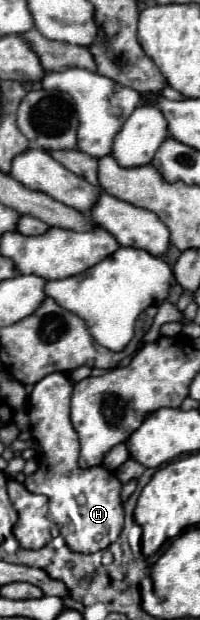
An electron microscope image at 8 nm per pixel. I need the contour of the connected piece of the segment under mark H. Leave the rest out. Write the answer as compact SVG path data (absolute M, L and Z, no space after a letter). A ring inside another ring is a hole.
M51 373L43 377L39 383L35 383L33 393L29 395L29 419L31 419L31 431L35 441L41 445L43 453L39 455L39 469L25 479L25 487L33 493L41 493L49 499L49 519L59 527L67 547L75 553L95 553L111 545L119 537L121 525L123 525L123 505L121 505L121 489L123 483L105 467L79 467L79 439L69 419L69 399L71 399L73 385L65 377L65 373Z

